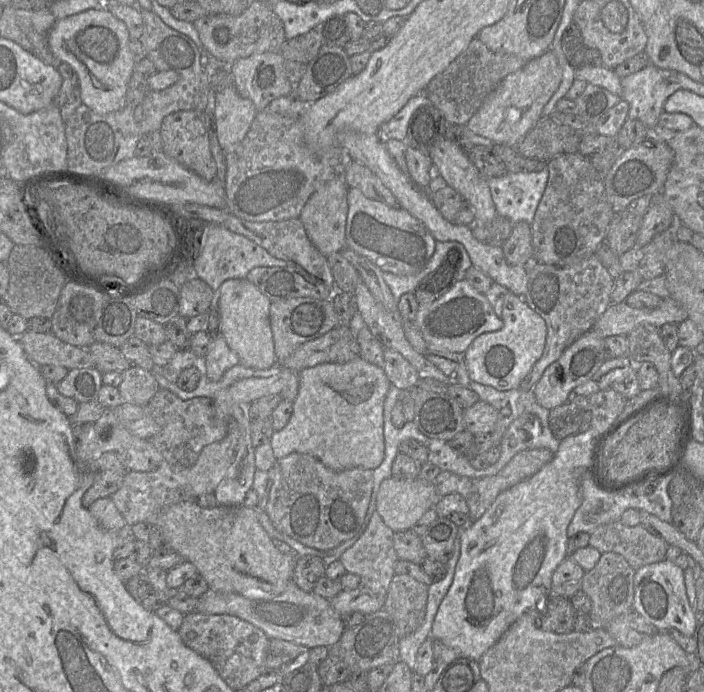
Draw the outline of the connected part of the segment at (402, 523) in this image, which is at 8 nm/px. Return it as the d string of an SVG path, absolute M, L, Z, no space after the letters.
M390 477L380 484L376 511L394 533L411 530L441 497L433 482Z

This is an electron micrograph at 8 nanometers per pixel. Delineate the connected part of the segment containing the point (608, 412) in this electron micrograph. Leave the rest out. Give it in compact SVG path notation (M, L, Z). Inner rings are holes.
M612 387L589 395L577 395L549 413L549 427L558 439L593 430L594 439L621 414L628 399Z

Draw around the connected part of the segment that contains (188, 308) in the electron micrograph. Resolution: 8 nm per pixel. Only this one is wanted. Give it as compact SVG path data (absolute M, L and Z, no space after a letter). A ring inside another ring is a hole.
M194 277L180 287L179 315L189 319L206 313L214 298L213 290L200 278Z

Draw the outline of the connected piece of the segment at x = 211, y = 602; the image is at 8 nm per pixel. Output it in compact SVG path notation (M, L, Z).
M292 581L279 595L261 593L258 598L248 598L236 593L219 593L208 589L198 600L197 612L236 616L261 629L270 639L292 642L309 649L333 646L346 629L342 617L334 611L330 600L313 592L305 592Z

